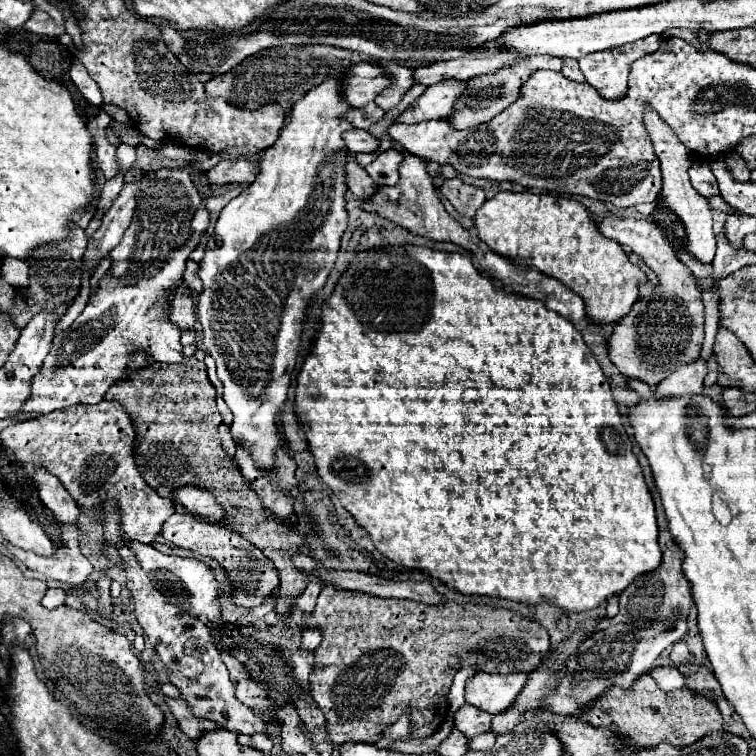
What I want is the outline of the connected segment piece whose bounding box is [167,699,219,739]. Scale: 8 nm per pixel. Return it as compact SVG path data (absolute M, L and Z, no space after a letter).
M167 699L167 705L171 707L173 715L177 717L181 731L191 739L199 739L201 735L219 729L219 725L209 719L197 719L193 715L193 711L189 711L189 705L183 703L183 699Z

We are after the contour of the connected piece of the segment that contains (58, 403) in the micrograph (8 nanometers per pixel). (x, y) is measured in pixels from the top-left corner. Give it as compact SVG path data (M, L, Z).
M201 205L191 221L193 239L175 251L165 267L147 281L139 281L137 285L123 285L115 281L111 275L105 275L99 283L99 291L89 299L83 313L73 321L73 325L61 331L53 339L53 349L49 357L43 361L43 371L33 379L33 391L29 401L23 405L17 417L33 419L55 409L67 409L79 403L99 403L105 391L121 377L121 371L127 367L125 355L135 349L145 349L153 359L161 363L183 363L183 345L179 343L181 331L167 319L165 313L165 297L167 291L173 289L179 279L183 279L185 261L189 253L199 243L199 235L205 233L209 225L209 213Z

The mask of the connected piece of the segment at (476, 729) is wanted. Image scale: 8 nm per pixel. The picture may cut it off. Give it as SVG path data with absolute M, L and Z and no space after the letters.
M463 705L455 715L453 715L453 723L455 727L467 735L467 737L473 737L473 735L479 735L479 733L485 733L485 731L491 731L491 715L473 707L473 705Z

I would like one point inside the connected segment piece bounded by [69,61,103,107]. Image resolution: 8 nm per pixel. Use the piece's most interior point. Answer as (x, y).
(79, 76)

